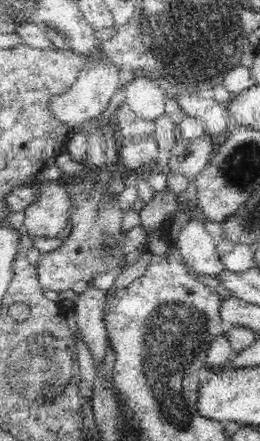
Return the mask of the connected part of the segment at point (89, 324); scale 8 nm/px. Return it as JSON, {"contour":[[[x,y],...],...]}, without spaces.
{"contour":[[[92,280],[88,289],[79,294],[80,297],[75,301],[72,310],[75,313],[81,338],[93,355],[97,373],[108,343],[106,324],[104,324],[104,303],[106,303],[107,292],[94,289],[91,283]]]}

